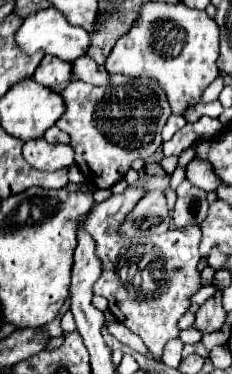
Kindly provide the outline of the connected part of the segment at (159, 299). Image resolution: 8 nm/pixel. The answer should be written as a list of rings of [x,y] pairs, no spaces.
[[[132,185],[122,195],[112,195],[104,203],[94,203],[80,227],[90,229],[98,245],[98,257],[104,263],[102,277],[94,283],[92,293],[108,299],[110,313],[132,333],[142,337],[154,355],[162,355],[164,345],[180,335],[178,321],[190,307],[190,297],[202,287],[198,271],[200,225],[190,224],[185,231],[168,230],[158,237],[126,237],[118,233],[120,223],[146,195],[146,187]]]

